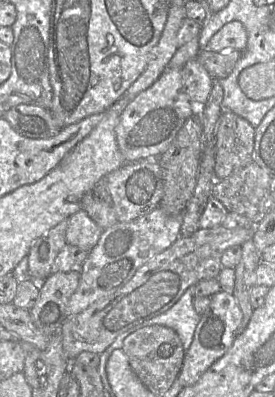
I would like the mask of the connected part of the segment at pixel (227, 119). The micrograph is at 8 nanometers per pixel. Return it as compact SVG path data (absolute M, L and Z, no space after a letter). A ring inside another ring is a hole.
M223 110L218 120L215 138L216 180L253 162L255 127L243 117Z

